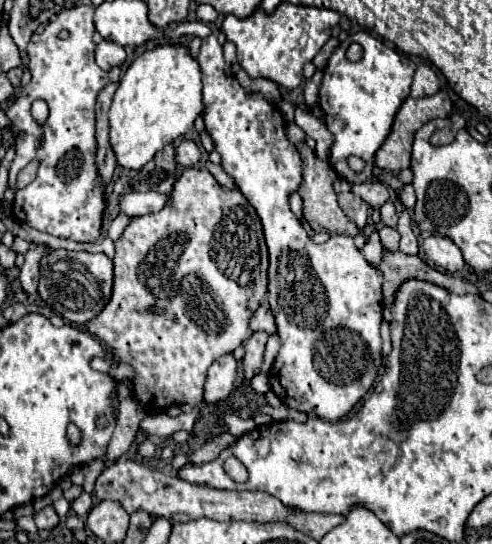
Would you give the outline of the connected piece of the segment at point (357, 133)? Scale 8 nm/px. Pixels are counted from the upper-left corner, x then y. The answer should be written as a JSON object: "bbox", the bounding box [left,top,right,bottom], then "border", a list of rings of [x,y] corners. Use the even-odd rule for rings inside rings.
{"bbox":[318,32,416,186],"border":[[[356,32],[348,36],[328,58],[318,104],[324,112],[326,128],[334,136],[328,162],[332,170],[338,174],[338,178],[356,186],[368,182],[374,176],[374,156],[380,144],[384,144],[384,140],[388,138],[388,128],[392,128],[392,116],[396,116],[396,108],[400,108],[404,98],[410,94],[414,70],[416,64],[408,56],[400,54],[394,48],[388,48],[382,40],[374,38],[368,32]],[[352,42],[358,42],[364,50],[362,60],[358,62],[350,62],[346,58],[346,50]],[[350,154],[360,156],[366,162],[362,174],[354,174],[348,168],[346,158]]]}

